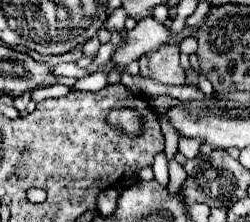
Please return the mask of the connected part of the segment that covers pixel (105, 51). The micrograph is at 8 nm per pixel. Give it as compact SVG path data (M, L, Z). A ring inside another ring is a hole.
M119 32L112 33L112 37L109 43L100 46L99 51L92 63L87 66L86 70L88 74L93 74L98 70L98 67L105 65L114 53L115 49L119 47L121 42L121 36Z

